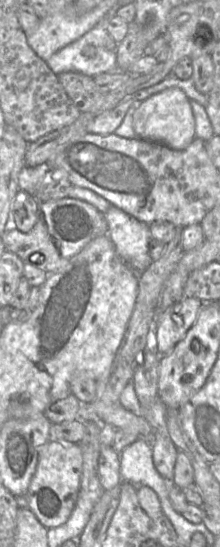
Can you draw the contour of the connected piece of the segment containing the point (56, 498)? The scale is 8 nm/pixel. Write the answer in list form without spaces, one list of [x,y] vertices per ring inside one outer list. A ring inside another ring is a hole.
[[[50,440],[40,447],[36,470],[26,493],[28,507],[47,529],[64,524],[70,517],[81,488],[83,466],[79,444],[65,444]]]

